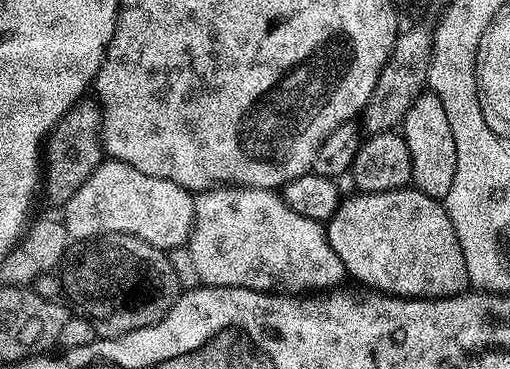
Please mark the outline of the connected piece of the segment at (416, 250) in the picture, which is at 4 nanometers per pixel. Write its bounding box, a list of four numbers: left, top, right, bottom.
[326,187,469,299]

